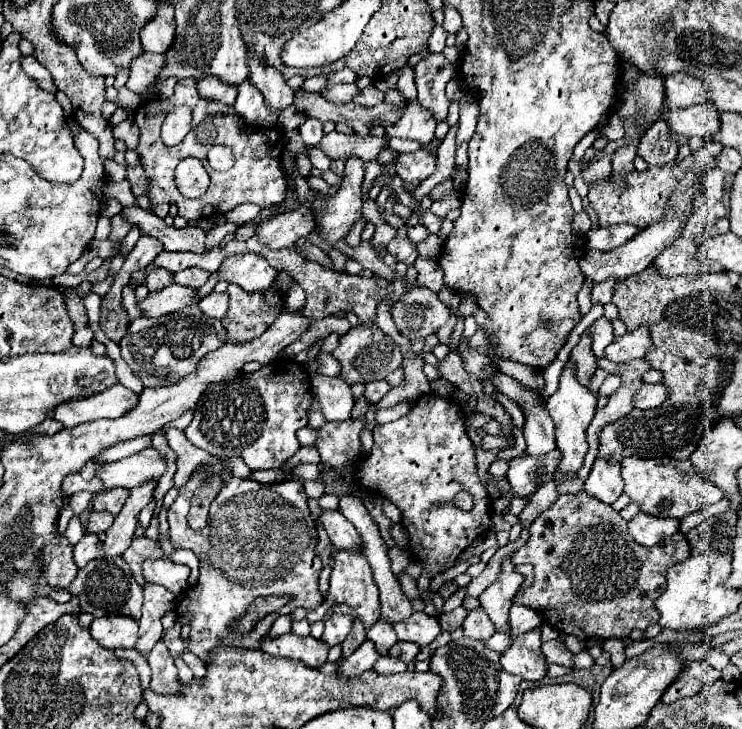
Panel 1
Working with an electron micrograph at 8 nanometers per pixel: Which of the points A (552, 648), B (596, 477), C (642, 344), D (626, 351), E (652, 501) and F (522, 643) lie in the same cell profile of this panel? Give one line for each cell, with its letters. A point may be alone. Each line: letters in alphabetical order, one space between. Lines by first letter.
A
B
C D
E
F

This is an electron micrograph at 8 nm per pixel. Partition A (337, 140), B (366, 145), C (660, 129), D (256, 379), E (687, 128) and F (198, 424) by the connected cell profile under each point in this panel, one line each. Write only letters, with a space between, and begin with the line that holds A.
A B
C
D F
E

